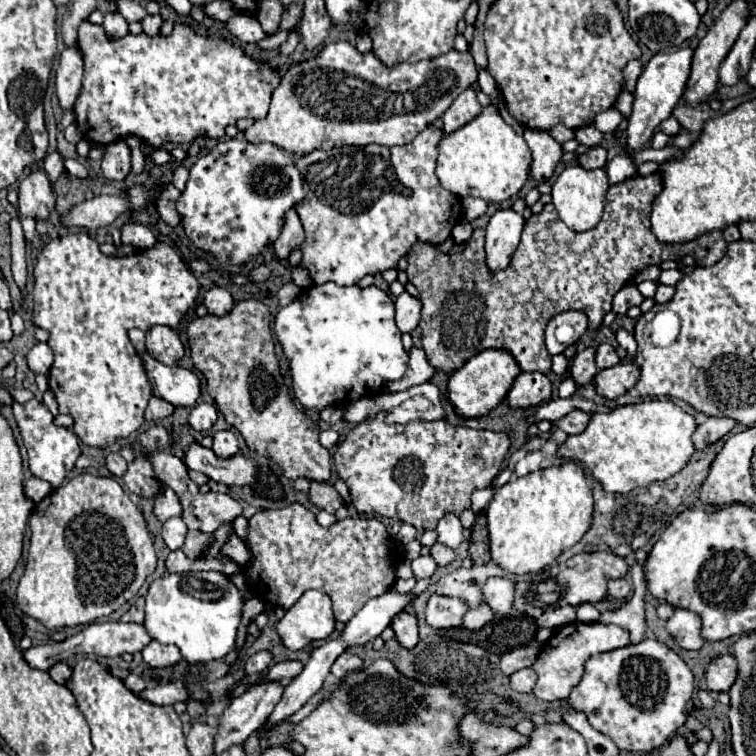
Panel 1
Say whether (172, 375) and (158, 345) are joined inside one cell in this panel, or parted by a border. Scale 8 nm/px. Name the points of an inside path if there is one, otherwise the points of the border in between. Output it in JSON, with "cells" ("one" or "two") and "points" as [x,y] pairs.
{"cells":"two","points":[[147,351],[156,360],[159,360],[160,362],[167,364],[168,366],[180,364]]}

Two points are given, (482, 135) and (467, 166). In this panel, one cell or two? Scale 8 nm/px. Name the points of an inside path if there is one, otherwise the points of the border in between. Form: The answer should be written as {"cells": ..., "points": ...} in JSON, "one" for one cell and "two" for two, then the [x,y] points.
{"cells":"one","points":[[474,149]]}

